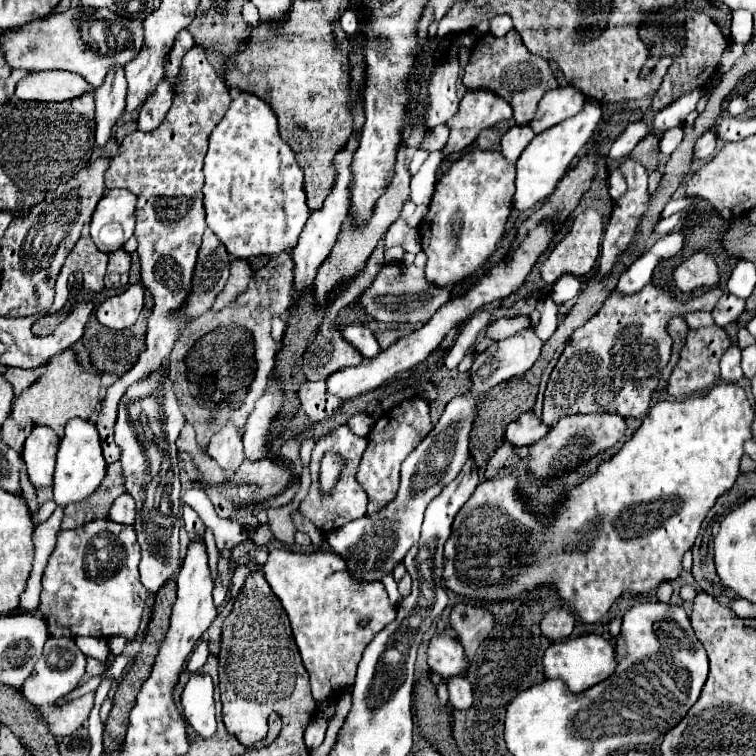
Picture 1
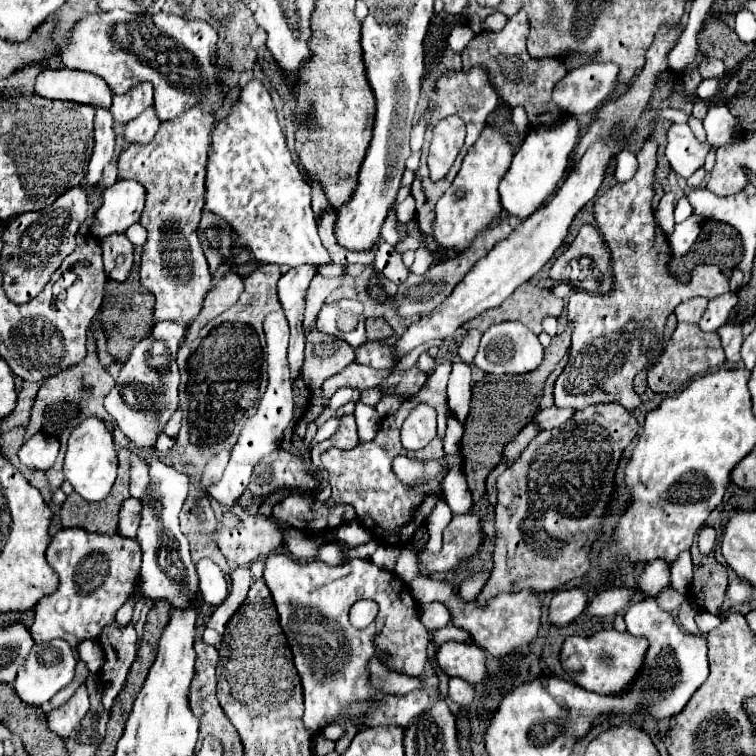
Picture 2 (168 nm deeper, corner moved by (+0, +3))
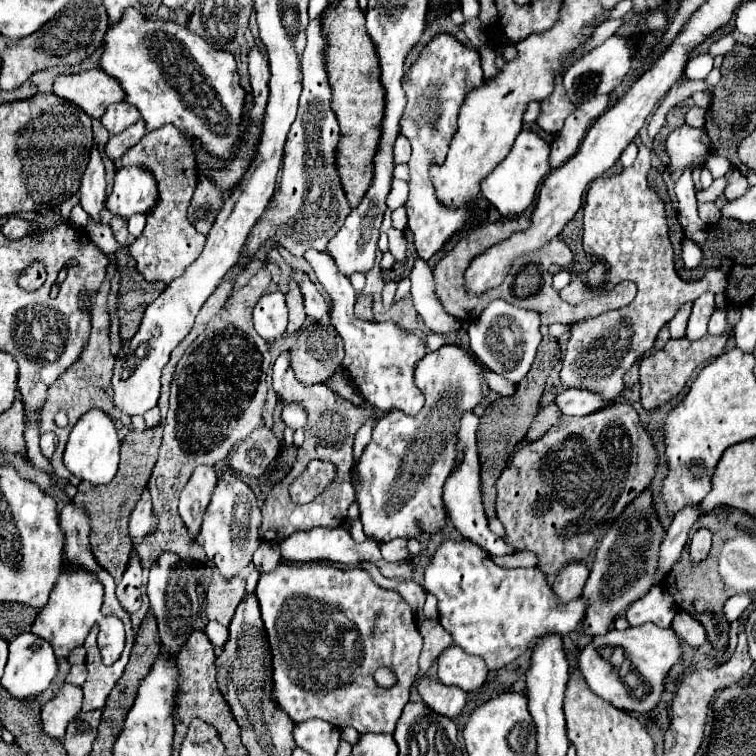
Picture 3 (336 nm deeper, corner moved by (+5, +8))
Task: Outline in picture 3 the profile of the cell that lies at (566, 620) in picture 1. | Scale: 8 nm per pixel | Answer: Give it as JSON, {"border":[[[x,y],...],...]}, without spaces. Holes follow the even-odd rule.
{"border":[[[573,562],[571,566],[565,566],[553,580],[553,592],[559,598],[559,602],[567,604],[581,596],[583,586],[589,578],[589,570],[583,562]]]}

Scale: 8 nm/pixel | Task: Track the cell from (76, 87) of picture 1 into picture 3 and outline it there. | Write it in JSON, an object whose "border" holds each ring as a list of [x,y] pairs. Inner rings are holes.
{"border":[[[97,68],[55,76],[53,94],[77,104],[91,118],[101,118],[109,104],[123,100],[123,90],[119,82]]]}

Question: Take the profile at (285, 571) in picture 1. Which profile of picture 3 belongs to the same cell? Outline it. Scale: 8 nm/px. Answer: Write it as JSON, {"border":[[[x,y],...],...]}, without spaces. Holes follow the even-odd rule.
{"border":[[[281,562],[275,570],[261,574],[255,594],[269,634],[275,700],[279,702],[281,710],[285,710],[295,722],[319,718],[335,728],[353,726],[359,734],[395,730],[399,714],[409,702],[411,688],[417,680],[417,660],[423,648],[423,636],[419,634],[417,622],[399,592],[377,586],[361,568],[353,568],[351,572],[321,564],[291,566]],[[373,626],[375,638],[371,638]],[[301,636],[309,636],[309,642],[301,642]],[[381,666],[389,666],[397,678],[391,688],[379,686],[373,678]]]}

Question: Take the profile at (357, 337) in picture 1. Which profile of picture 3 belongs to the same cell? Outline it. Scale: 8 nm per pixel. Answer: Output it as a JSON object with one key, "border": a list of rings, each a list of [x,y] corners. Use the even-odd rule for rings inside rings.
{"border":[[[295,270],[295,280],[299,282],[305,296],[305,312],[317,322],[327,322],[331,316],[331,304],[325,302],[325,298],[315,290],[315,286],[309,282],[309,278],[303,272]]]}

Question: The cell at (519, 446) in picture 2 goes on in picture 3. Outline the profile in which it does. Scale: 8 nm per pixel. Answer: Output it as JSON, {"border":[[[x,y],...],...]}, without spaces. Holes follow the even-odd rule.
{"border":[[[555,404],[541,406],[533,418],[529,432],[525,434],[525,440],[531,442],[531,440],[541,438],[541,434],[545,434],[551,426],[555,426],[555,422],[559,422],[559,410],[555,410]]]}

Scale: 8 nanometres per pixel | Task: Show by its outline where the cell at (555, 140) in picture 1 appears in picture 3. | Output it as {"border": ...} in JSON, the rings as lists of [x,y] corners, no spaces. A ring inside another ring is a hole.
{"border":[[[521,130],[509,156],[481,182],[481,194],[501,212],[501,216],[505,218],[519,216],[525,208],[531,206],[541,180],[551,172],[549,156],[551,144],[547,144],[543,138],[539,138],[539,134],[531,130]]]}

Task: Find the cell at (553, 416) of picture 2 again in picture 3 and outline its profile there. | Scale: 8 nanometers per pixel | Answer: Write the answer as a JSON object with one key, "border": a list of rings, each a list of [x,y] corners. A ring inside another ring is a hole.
{"border":[[[565,390],[565,392],[557,394],[555,404],[559,406],[563,416],[587,416],[587,414],[593,414],[595,410],[607,406],[609,402],[587,390]]]}

